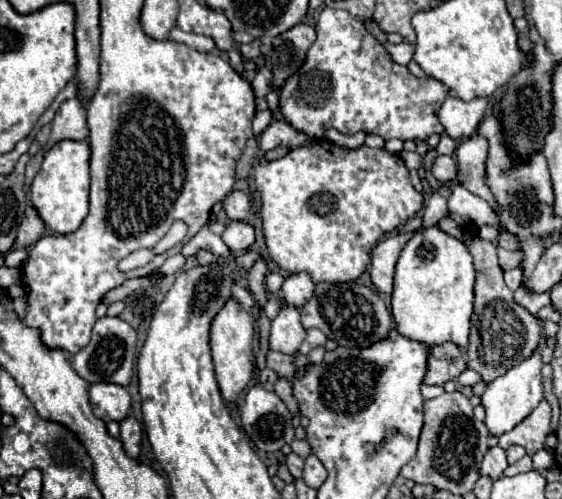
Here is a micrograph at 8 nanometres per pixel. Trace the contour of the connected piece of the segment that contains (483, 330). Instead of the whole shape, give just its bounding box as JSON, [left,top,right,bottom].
[467,237,541,383]

